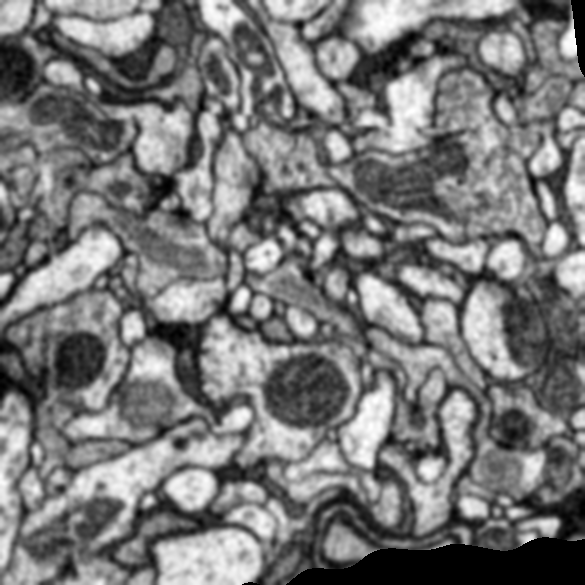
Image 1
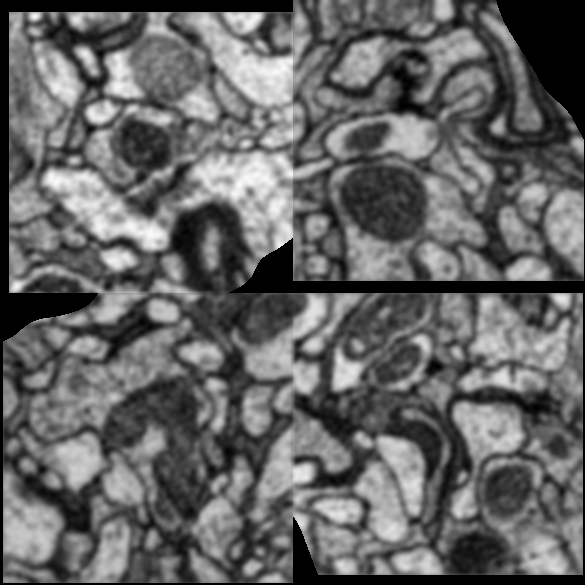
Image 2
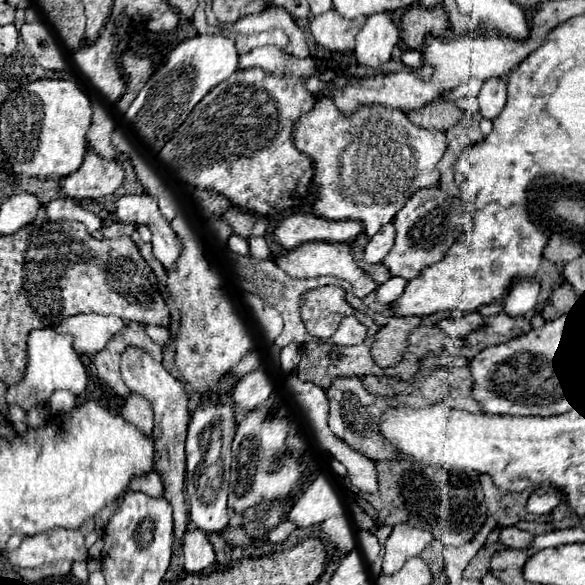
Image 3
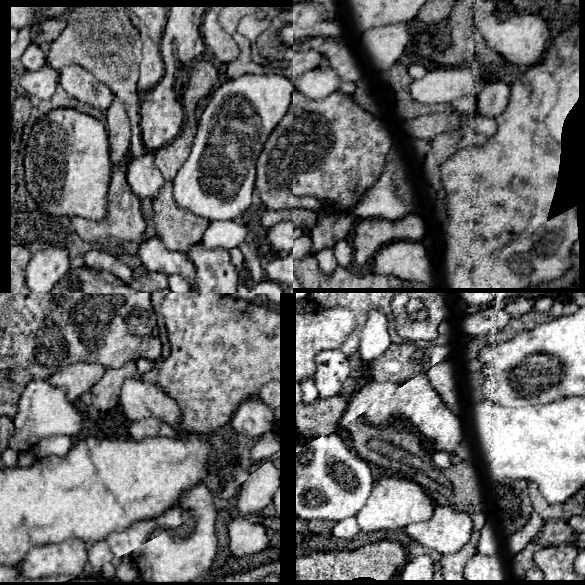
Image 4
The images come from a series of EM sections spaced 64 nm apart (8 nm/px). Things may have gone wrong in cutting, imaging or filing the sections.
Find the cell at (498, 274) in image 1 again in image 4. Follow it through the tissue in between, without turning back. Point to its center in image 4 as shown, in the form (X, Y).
(49, 266)

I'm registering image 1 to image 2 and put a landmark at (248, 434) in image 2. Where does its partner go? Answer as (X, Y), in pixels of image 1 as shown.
(423, 271)

